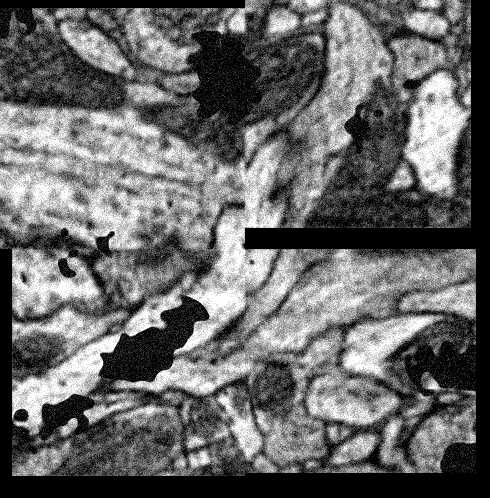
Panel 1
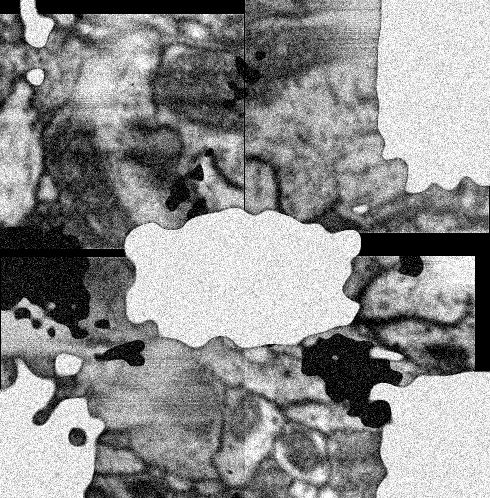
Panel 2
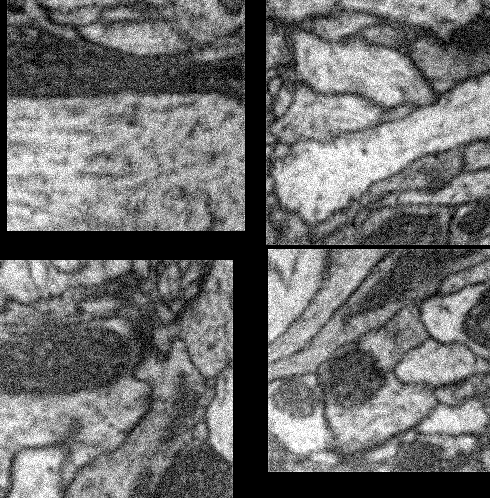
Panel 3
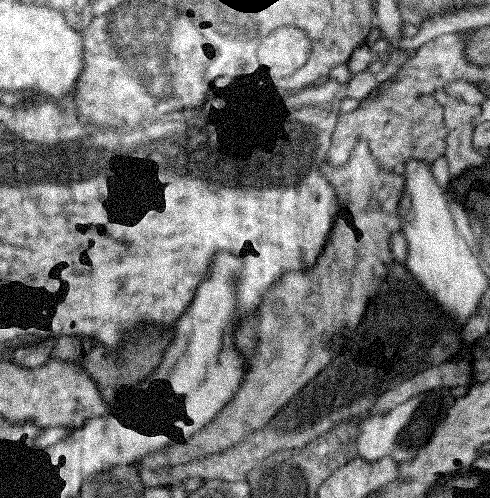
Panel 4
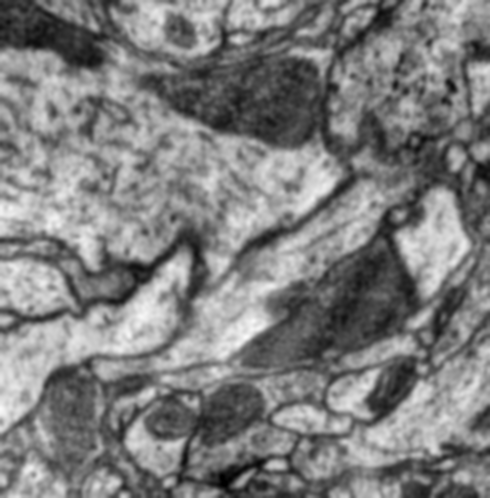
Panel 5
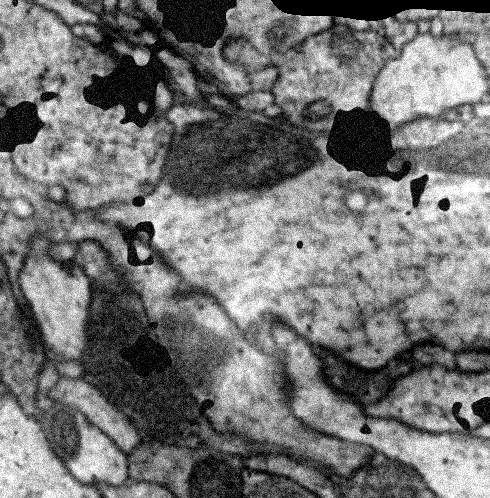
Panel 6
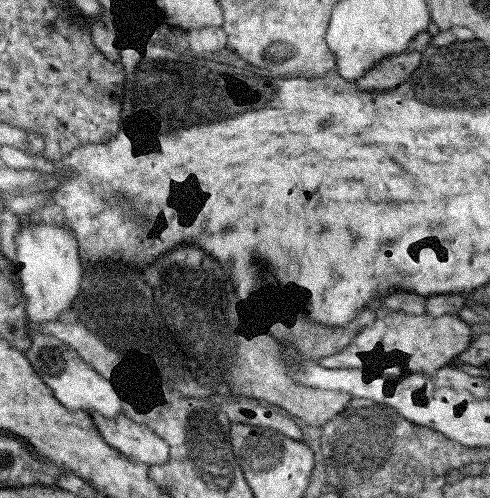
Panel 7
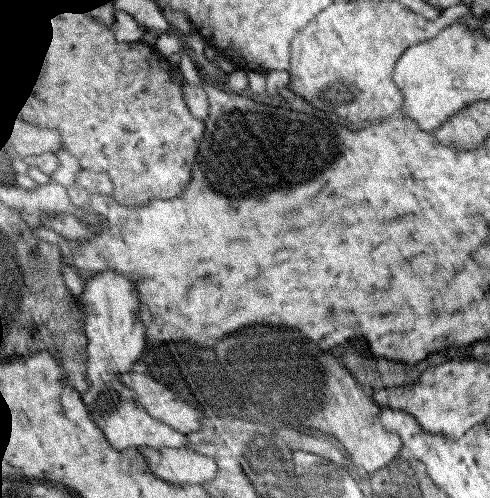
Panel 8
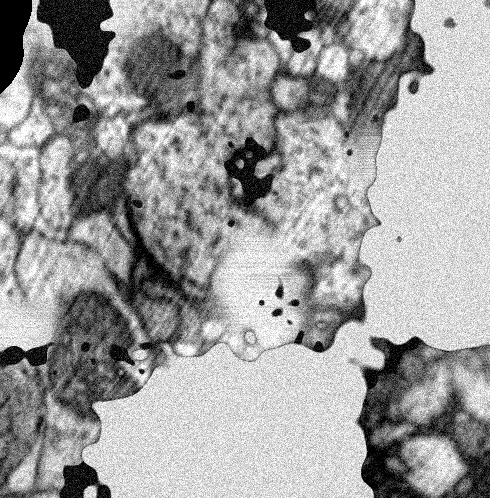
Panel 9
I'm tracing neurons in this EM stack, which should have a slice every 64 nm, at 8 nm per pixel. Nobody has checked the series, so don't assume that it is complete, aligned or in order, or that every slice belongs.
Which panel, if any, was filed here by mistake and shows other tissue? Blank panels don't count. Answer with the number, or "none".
9

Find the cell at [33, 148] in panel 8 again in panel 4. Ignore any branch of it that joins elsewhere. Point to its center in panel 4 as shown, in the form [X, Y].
[460, 115]

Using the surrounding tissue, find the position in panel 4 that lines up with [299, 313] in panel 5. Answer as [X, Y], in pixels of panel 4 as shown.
[335, 365]

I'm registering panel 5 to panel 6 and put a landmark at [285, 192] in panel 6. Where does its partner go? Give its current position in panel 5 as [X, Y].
[196, 125]

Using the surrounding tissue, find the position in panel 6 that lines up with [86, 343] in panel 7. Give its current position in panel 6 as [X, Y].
[99, 407]

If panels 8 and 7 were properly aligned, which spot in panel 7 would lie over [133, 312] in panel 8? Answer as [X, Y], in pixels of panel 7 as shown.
[66, 257]

